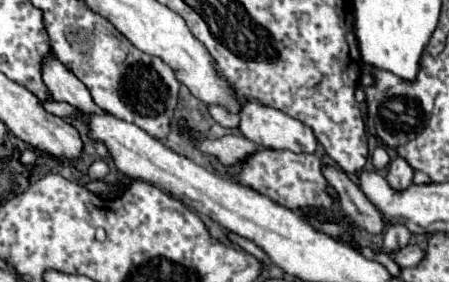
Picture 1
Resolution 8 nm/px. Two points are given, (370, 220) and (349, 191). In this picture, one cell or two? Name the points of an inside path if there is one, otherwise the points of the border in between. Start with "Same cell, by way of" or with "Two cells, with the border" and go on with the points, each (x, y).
Same cell, by way of (371, 219)

